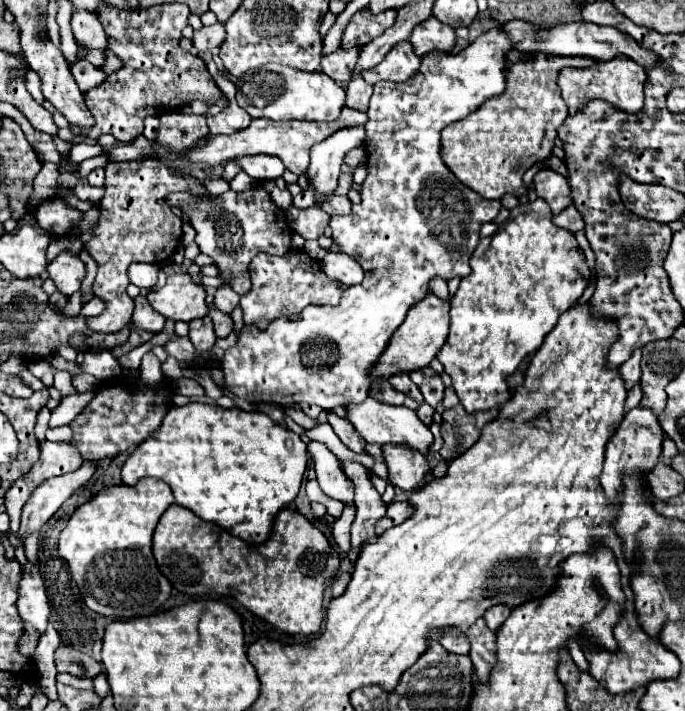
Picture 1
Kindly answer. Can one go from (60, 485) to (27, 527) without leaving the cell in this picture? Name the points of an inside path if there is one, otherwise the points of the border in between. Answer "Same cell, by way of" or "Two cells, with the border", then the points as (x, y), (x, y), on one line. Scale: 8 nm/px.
Same cell, by way of (41, 513)

